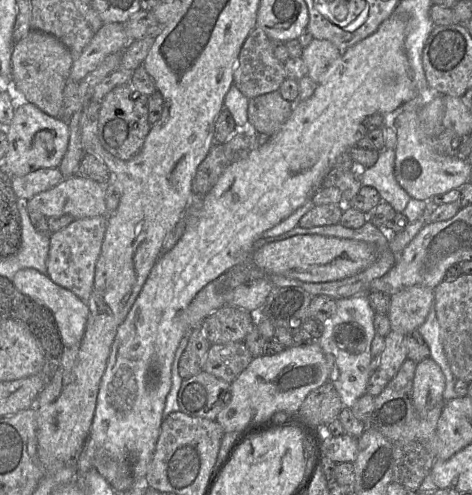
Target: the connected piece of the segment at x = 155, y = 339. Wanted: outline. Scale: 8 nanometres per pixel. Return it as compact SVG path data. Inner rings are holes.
M397 7L396 11L379 26L375 33L342 53L341 57L334 64L332 64L328 68L328 70L320 77L319 83L317 84L317 87L315 88L315 91L311 97L304 101L297 101L296 103L293 103L292 112L289 118L286 120L286 122L282 125L282 127L277 133L270 136L267 141L259 147L249 151L245 157L230 162L219 177L214 187L203 197L203 205L202 209L200 210L200 217L198 218L196 225L185 229L183 235L180 237L176 245L171 250L161 255L155 266L151 270L145 284L141 289L141 292L139 293L136 301L132 305L125 320L118 328L115 340L111 347L104 374L101 378L90 433L77 459L75 460L77 474L85 473L90 469L97 470L97 466L100 465L101 459L112 458L129 459L133 461L133 474L135 479L146 476L160 434L166 397L171 388L171 369L174 355L182 338L187 336L190 332L189 325L187 324L186 314L188 306L195 298L195 296L208 283L218 278L221 274L223 274L231 267L237 264L249 262L251 252L255 244L262 237L263 233L265 231L268 231L281 220L293 213L297 208L312 199L315 192L321 187L322 181L336 163L338 157L341 156L343 153L349 151L350 148L355 145L356 135L360 127L365 123L366 119L369 116L375 113L380 113L383 115L389 113L396 113L404 104L412 101L417 97L417 89L413 82L409 61L404 47L406 33L407 20L405 16L399 13Z

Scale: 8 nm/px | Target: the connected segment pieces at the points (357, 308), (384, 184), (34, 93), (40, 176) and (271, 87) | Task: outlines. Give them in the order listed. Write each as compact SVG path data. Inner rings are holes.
M367 295L336 300L335 314L325 321L319 345L329 366L328 382L336 388L343 407L351 408L355 401L366 393L371 375L371 344L376 334L375 312Z
M384 148L372 167L357 165L357 176L361 185L375 188L381 200L389 203L396 212L403 213L411 197L397 182L394 166L395 150Z
M31 30L13 47L12 89L22 100L34 104L51 117L62 119L63 91L72 64L73 57L61 41L42 31Z
M59 168L39 169L24 176L9 177L13 192L23 201L51 189L64 179Z
M258 26L241 47L233 77L235 86L248 99L278 91L286 79L284 64L274 56L272 40Z

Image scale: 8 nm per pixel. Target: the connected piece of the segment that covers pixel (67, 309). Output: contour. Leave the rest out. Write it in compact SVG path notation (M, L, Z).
M33 268L17 271L12 279L12 284L22 294L44 305L52 312L65 348L75 347L81 342L89 315L89 307L86 302L73 292L54 283L46 274L42 274Z

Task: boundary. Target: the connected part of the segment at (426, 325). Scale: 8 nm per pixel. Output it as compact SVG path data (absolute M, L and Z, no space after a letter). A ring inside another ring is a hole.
M434 305L425 322L419 327L418 331L430 350L430 358L432 358L438 364L444 374L445 389L443 392L443 400L449 401L453 398L456 398L454 391L456 378L450 369L449 363L444 353L440 336L440 326L437 320Z

